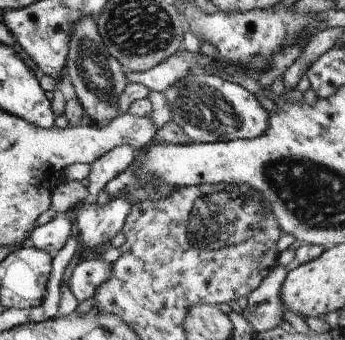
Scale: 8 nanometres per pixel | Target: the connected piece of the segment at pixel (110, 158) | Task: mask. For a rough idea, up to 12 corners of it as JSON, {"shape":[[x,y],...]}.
{"shape":[[112,148],[89,166],[89,198],[131,166],[135,151]]}

